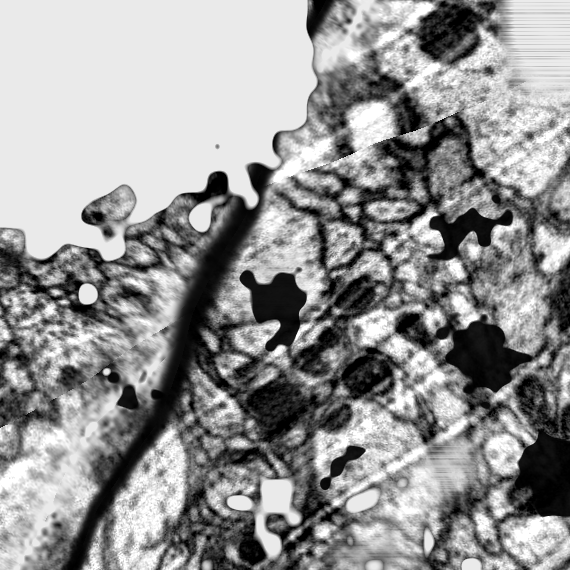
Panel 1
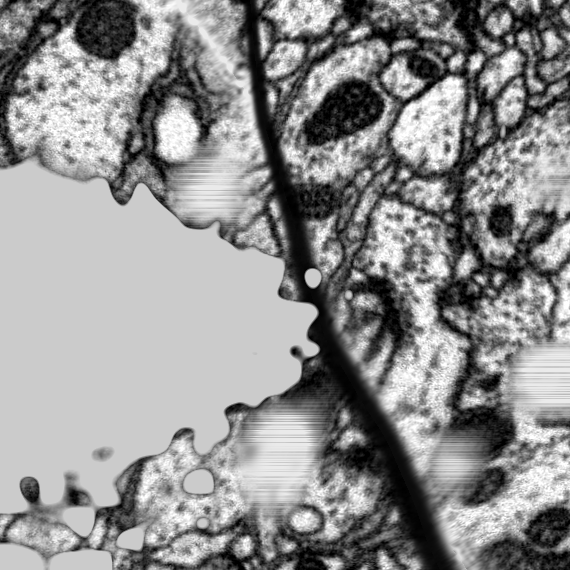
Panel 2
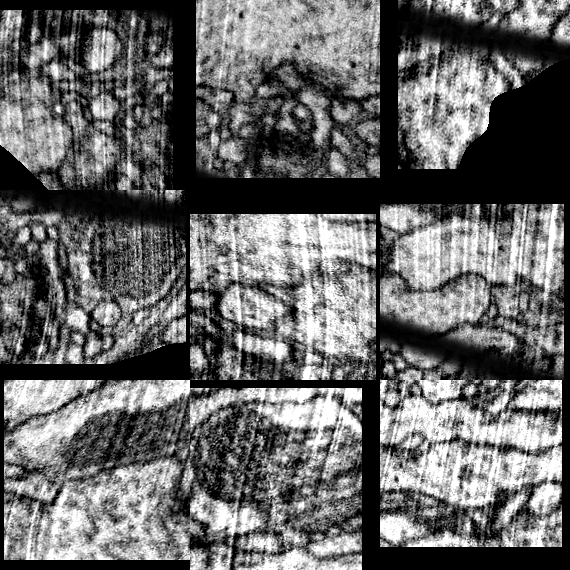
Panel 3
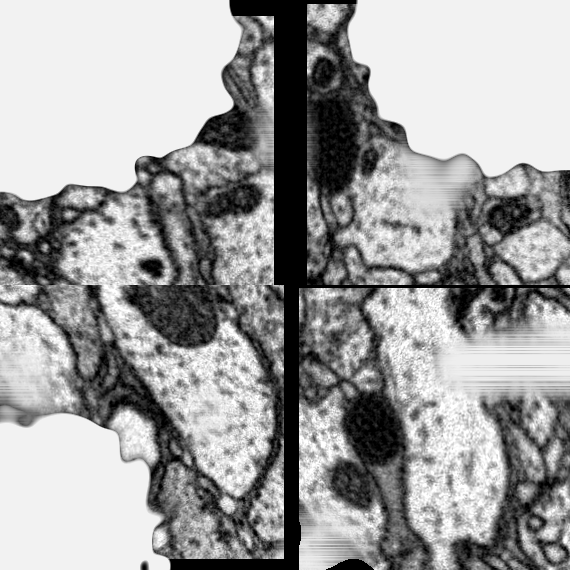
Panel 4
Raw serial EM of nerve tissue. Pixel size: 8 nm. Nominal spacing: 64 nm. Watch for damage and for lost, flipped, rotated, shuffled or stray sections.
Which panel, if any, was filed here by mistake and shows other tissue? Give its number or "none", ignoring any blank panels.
3

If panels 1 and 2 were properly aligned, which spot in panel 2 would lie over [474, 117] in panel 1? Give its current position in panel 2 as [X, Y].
[118, 130]

